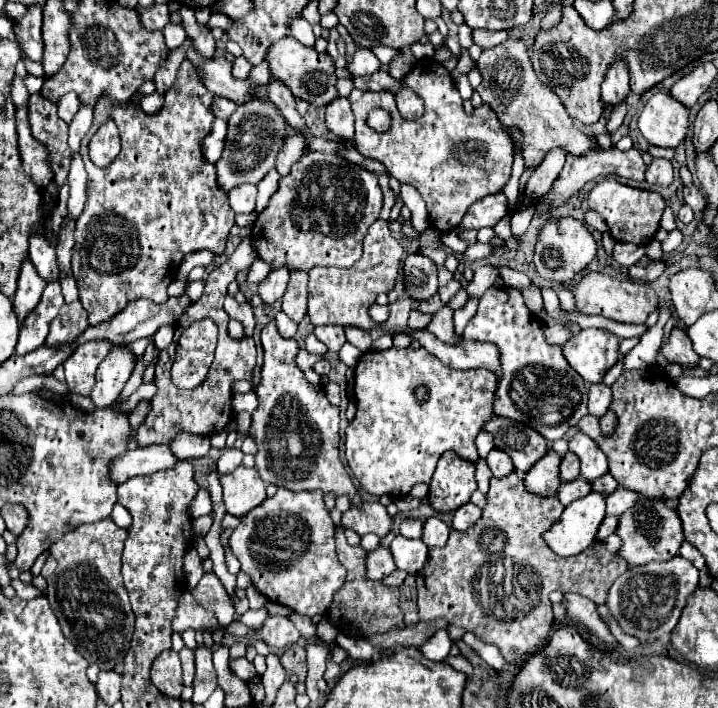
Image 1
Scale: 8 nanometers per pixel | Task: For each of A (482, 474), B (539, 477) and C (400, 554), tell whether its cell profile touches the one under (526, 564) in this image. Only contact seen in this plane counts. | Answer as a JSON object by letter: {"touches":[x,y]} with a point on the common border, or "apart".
{"A":{"touches":[488,484]},"B":{"touches":[534,492]},"C":{"touches":[424,562]}}

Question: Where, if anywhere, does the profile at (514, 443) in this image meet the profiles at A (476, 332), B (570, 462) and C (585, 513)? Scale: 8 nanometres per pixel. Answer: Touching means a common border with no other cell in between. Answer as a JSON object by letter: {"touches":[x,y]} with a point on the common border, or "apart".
{"A":{"touches":[524,424]},"B":"apart","C":"apart"}

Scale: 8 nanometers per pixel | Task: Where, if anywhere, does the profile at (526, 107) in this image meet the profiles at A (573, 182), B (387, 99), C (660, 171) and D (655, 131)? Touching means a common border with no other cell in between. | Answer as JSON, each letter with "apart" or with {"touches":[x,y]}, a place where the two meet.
{"A":{"touches":[586,154]},"B":{"touches":[500,125]},"C":"apart","D":"apart"}

